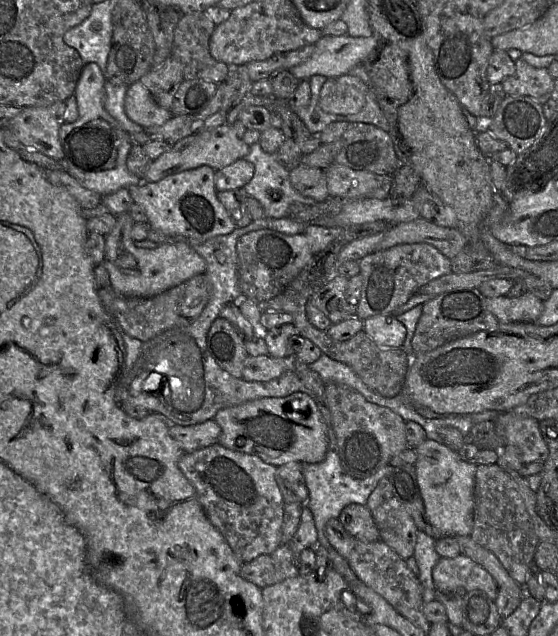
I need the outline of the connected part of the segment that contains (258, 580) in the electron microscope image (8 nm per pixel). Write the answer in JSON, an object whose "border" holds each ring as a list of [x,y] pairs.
{"border":[[[260,555],[243,563],[239,575],[260,589],[299,575],[299,566],[278,563],[270,555]]]}

